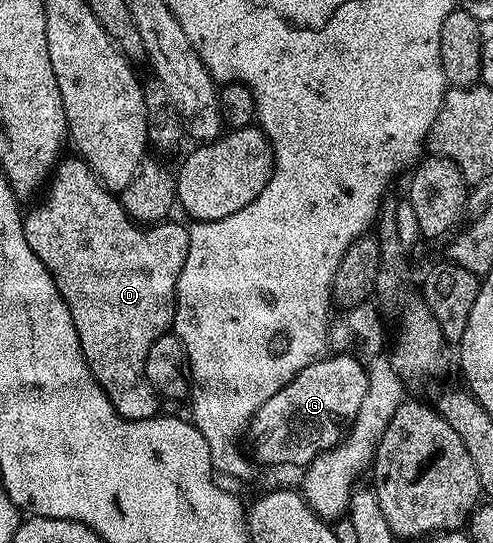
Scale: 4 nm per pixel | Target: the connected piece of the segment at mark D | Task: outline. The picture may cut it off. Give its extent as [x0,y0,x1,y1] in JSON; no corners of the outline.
[23,158,188,420]

